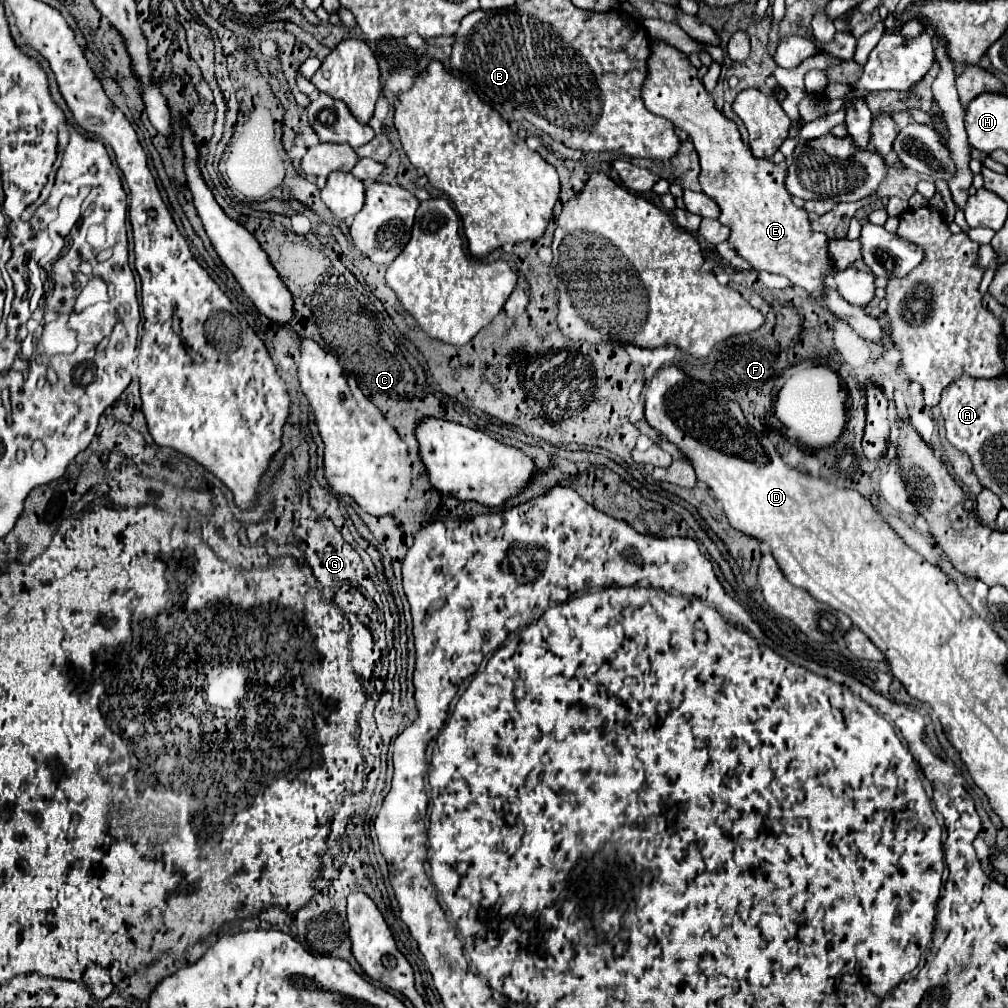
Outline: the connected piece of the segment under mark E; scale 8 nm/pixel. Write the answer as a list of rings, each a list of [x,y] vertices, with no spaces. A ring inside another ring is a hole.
[[[651,40],[649,76],[643,86],[643,102],[647,110],[671,120],[677,128],[689,132],[701,162],[701,190],[721,208],[719,222],[729,230],[729,244],[751,264],[753,270],[767,270],[791,280],[807,292],[823,294],[823,272],[831,274],[827,256],[827,236],[813,232],[807,212],[793,204],[785,188],[786,161],[773,164],[755,158],[741,142],[737,124],[715,110],[713,98],[697,78],[697,70],[687,62],[685,54],[663,40]]]

